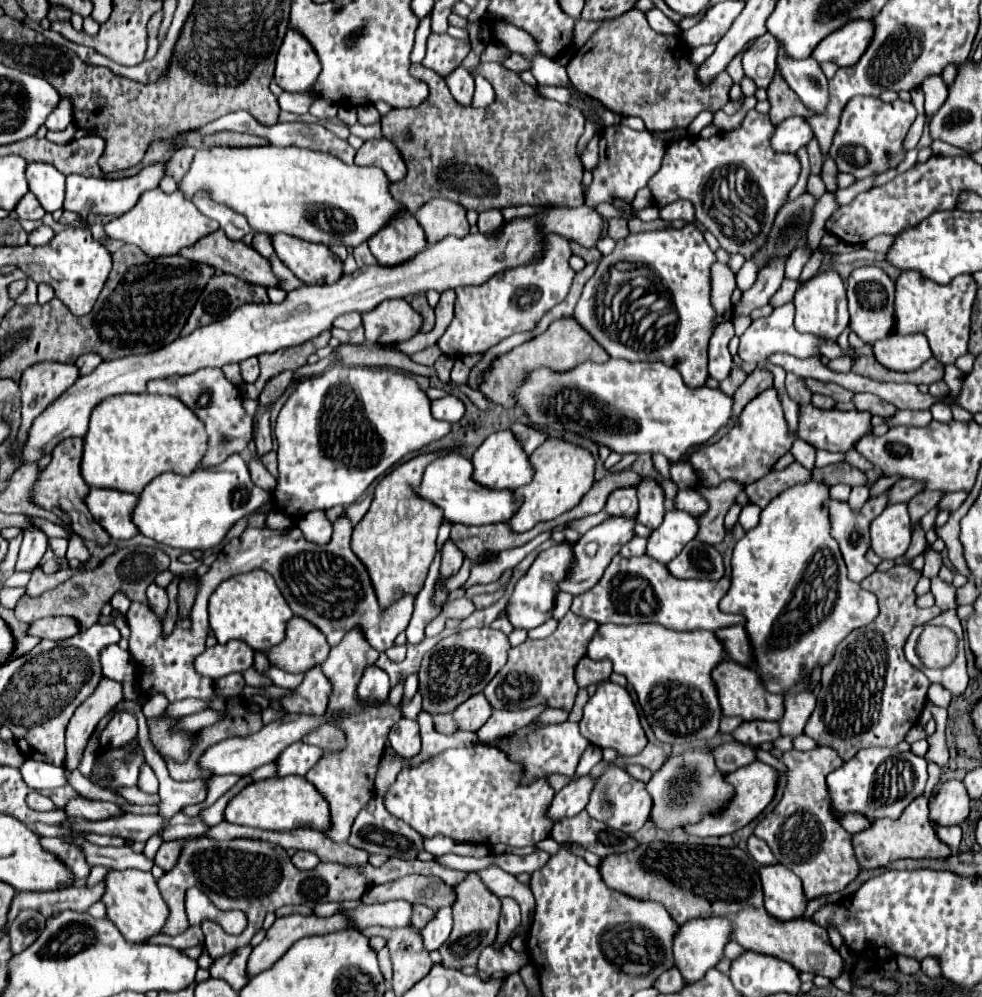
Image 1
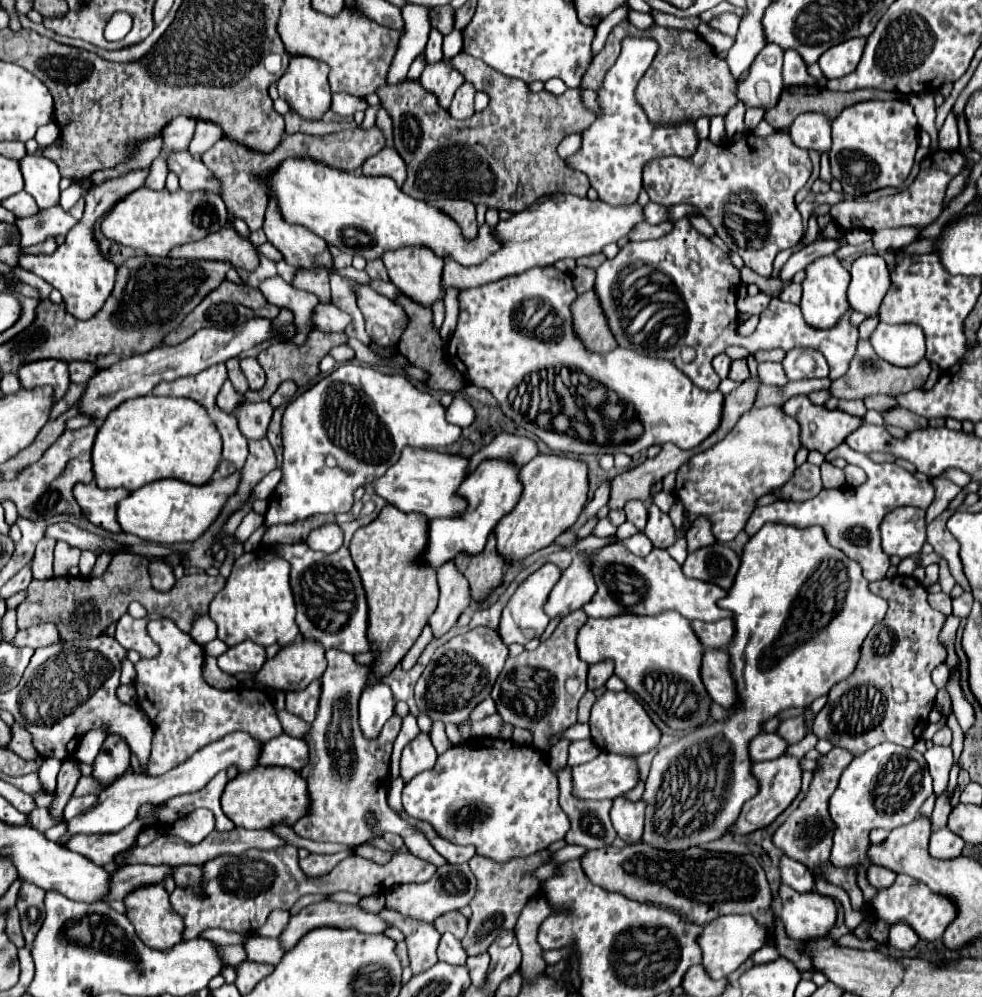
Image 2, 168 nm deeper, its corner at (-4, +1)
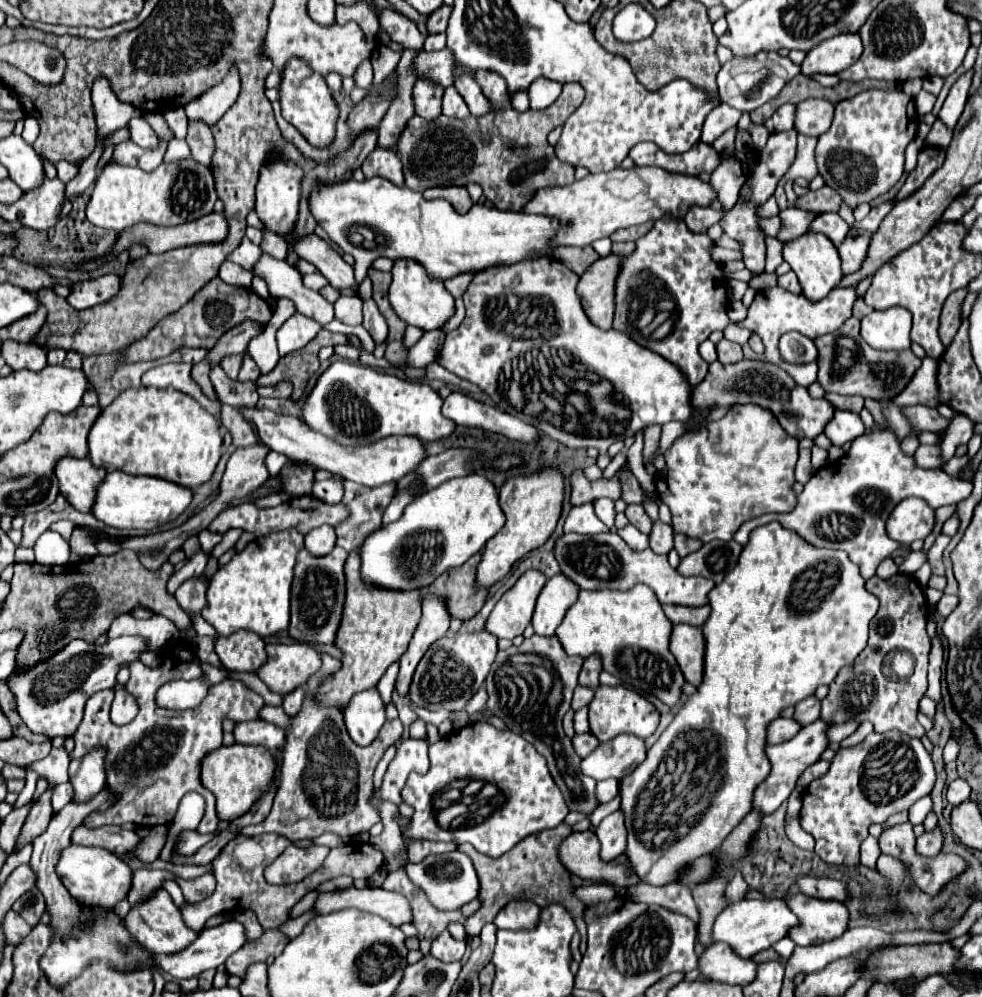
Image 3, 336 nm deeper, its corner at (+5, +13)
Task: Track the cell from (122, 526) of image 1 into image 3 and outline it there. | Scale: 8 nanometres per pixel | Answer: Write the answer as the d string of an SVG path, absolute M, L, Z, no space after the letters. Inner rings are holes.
M61 457L55 465L59 481L59 493L81 513L89 513L95 499L95 487L105 477L101 467L93 467L91 461Z

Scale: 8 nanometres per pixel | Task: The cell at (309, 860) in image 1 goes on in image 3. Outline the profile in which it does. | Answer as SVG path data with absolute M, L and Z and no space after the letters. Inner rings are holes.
M289 845L269 867L265 867L265 879L271 885L287 885L297 883L317 871L329 849L321 845L313 845L309 849L301 849L295 845Z

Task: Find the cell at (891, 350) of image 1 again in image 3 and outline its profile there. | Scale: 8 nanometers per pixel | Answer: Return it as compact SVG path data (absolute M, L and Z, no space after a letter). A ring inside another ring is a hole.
M903 307L873 311L861 319L861 337L873 349L901 351L911 345L911 315Z

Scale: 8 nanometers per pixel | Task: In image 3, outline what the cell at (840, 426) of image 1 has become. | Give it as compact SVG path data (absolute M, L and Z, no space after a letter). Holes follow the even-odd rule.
M741 359L731 365L723 365L719 361L709 365L707 377L693 387L691 407L697 411L713 409L713 407L727 407L727 405L759 405L769 409L779 425L797 439L815 439L823 433L825 425L833 417L835 407L827 399L813 399L805 387L797 385L781 367L767 363L767 361L749 361Z

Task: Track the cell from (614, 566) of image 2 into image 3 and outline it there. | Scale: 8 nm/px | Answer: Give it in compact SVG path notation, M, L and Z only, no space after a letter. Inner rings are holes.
M565 533L555 541L555 559L561 567L561 573L573 581L579 589L617 589L627 591L637 583L645 583L653 589L661 603L673 605L707 605L709 591L715 587L711 579L705 577L683 577L667 561L667 555L657 555L651 549L633 551L625 547L625 541L617 533L597 533L597 535L579 535Z

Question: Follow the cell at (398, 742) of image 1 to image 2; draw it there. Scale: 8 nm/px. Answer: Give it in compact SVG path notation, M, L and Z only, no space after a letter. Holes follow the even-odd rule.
M420 733L402 751L402 757L400 757L400 775L404 777L404 781L410 781L420 771L426 771L426 769L434 767L436 757L438 755L436 755L436 751L432 747L430 737L426 733Z

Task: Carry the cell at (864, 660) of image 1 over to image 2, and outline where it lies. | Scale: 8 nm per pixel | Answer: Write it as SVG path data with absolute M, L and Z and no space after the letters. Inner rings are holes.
M896 575L894 579L886 577L880 581L872 581L870 591L888 601L886 617L878 625L874 625L868 637L864 639L856 669L830 689L828 703L812 721L812 733L816 737L826 739L834 747L842 747L852 755L862 755L864 751L868 751L870 747L882 741L890 741L902 747L912 747L922 737L922 731L926 729L928 713L932 711L938 693L936 685L930 679L930 673L936 665L946 661L946 649L938 641L938 633L944 627L946 615L928 605L926 601L928 593L920 581L916 581L914 577Z

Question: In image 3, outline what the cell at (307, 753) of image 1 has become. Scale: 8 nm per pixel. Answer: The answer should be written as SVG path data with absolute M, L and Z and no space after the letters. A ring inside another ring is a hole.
M263 719L235 723L233 735L241 745L263 745L271 751L277 751L285 743L285 731Z

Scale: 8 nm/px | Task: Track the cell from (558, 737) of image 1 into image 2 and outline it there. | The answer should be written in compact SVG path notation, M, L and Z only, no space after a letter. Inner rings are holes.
M582 739L582 741L572 741L568 747L568 767L580 765L580 763L588 763L594 757L598 757L600 749L590 741L590 739Z

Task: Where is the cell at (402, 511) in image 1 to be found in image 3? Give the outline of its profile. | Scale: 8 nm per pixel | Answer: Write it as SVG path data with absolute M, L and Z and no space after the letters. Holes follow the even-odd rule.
M351 551L345 563L347 595L343 605L343 617L335 637L335 645L343 651L341 669L333 673L329 679L325 679L315 691L317 703L325 707L345 709L355 693L377 687L387 667L399 661L401 655L407 651L413 631L421 619L419 591L409 591L409 593L375 591L373 587L365 587L361 583L359 567L361 567L361 561L357 559L357 551Z

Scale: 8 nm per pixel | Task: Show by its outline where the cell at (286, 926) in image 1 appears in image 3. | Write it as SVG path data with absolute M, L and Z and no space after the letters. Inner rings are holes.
M341 889L341 891L331 891L331 893L321 893L319 899L315 901L315 911L317 913L333 913L341 909L359 909L367 913L381 915L383 919L389 919L393 925L403 925L413 921L413 911L409 901L395 891L385 891L385 889Z

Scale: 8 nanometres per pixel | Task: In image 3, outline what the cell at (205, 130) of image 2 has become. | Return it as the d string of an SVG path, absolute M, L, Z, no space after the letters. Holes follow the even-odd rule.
M231 69L227 77L215 85L213 89L205 91L201 97L185 105L189 119L205 119L207 123L217 123L217 119L235 103L239 95L239 75L237 69Z

